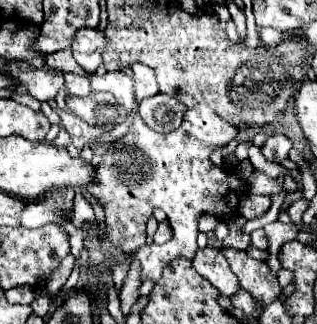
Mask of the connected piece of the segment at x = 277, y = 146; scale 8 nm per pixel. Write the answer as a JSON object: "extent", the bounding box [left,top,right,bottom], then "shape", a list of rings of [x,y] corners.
{"extent":[262,135,292,163],"shape":[[[270,135],[262,145],[262,155],[266,157],[266,161],[282,163],[288,157],[290,149],[292,149],[292,141],[286,135]]]}

